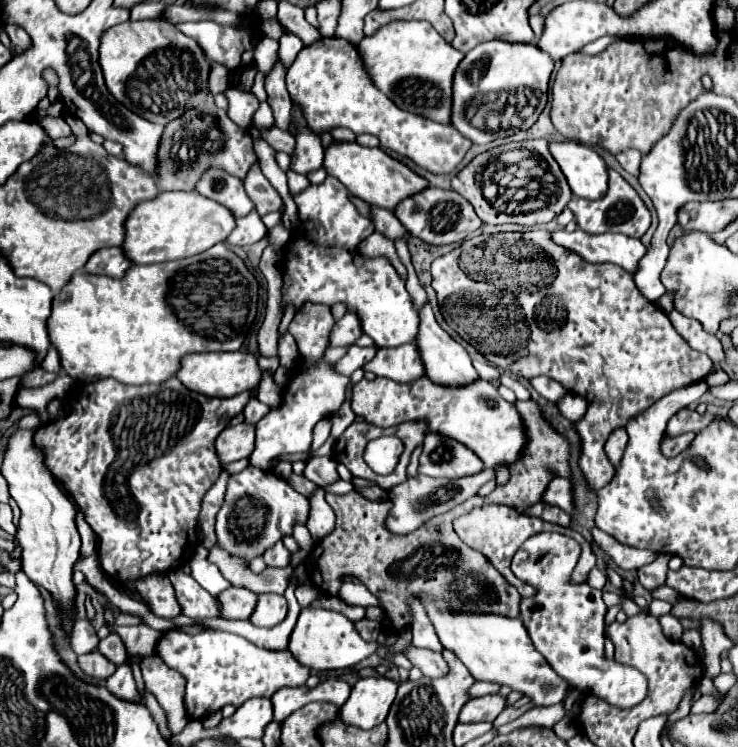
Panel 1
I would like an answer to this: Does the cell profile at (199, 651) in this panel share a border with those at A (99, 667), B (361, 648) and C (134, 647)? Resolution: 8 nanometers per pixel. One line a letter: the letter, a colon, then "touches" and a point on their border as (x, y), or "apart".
A: apart
B: touches (298, 660)
C: touches (157, 642)

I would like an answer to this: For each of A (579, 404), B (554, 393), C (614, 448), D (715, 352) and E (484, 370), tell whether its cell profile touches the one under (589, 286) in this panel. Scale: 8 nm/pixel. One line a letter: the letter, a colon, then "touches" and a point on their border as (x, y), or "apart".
A: touches (584, 400)
B: touches (552, 380)
C: touches (604, 445)
D: touches (687, 342)
E: touches (492, 365)

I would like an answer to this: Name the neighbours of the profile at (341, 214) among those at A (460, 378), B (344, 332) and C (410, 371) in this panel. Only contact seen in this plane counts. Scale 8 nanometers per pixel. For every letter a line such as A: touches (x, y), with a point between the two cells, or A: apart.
A: touches (418, 325)
B: touches (358, 320)
C: touches (396, 346)

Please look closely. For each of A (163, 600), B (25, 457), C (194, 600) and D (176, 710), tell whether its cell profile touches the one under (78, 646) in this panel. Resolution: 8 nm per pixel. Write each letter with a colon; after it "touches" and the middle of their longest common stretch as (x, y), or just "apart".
A: apart
B: touches (72, 628)
C: apart
D: apart

